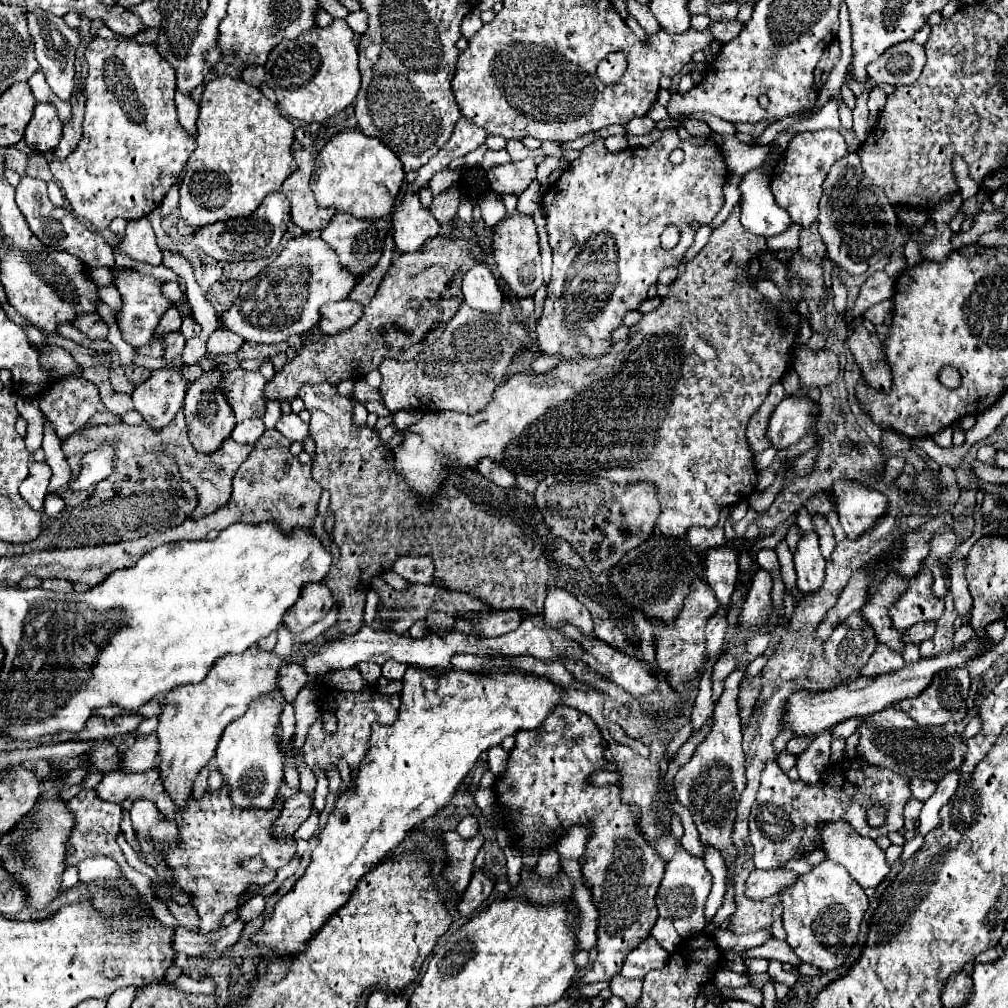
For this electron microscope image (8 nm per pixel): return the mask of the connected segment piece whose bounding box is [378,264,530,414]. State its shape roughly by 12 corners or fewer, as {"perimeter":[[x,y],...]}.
{"perimeter":[[510,292],[466,302],[412,362],[380,364],[380,396],[476,414],[530,346]]}

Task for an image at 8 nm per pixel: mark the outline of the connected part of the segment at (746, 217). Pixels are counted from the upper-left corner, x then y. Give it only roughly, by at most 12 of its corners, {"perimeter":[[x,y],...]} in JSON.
{"perimeter":[[748,172],[742,226],[770,238],[792,224],[772,196],[770,176]]}

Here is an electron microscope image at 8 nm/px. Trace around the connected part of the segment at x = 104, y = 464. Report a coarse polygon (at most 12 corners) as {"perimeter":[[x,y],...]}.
{"perimeter":[[98,446],[82,460],[74,490],[86,490],[114,470],[114,446]]}

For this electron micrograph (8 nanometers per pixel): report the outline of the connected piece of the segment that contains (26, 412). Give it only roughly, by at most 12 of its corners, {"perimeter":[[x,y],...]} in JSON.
{"perimeter":[[18,398],[18,414],[28,424],[28,452],[42,446],[44,416],[36,398]]}

